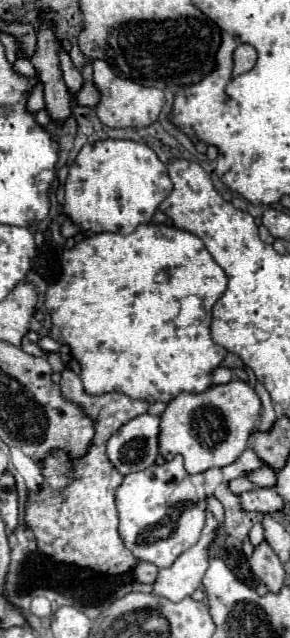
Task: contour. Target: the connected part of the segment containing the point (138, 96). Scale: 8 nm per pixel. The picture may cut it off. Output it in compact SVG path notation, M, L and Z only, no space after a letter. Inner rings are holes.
M94 60L94 86L100 90L100 102L96 106L96 114L104 126L110 128L144 128L158 120L164 106L164 92L158 88L142 86L132 80L122 80L114 76L110 66L102 60Z

